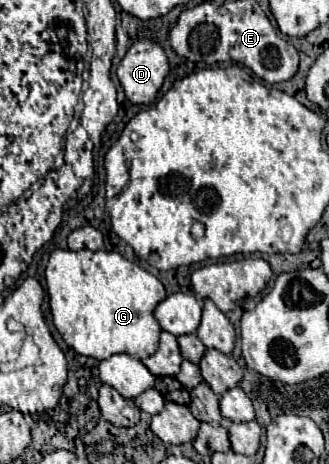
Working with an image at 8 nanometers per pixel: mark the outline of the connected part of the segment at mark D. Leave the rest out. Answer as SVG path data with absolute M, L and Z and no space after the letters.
M136 39L118 65L118 79L132 103L148 105L156 99L158 89L168 75L164 49L150 39Z

